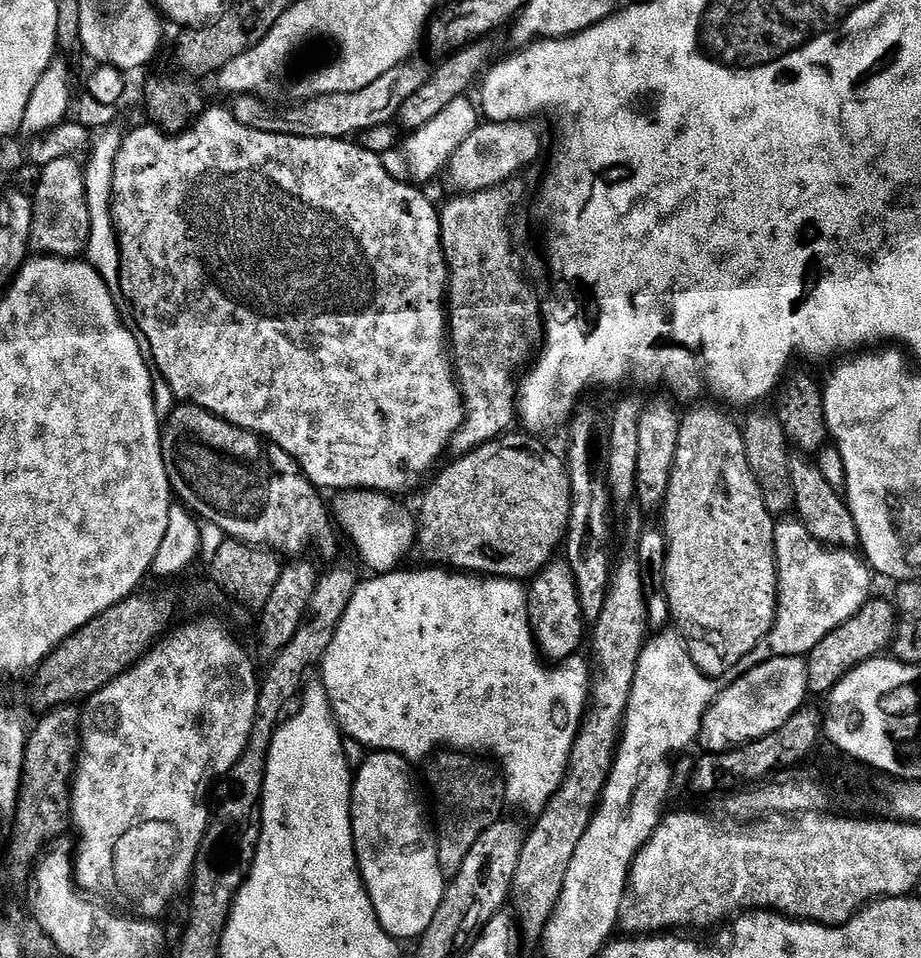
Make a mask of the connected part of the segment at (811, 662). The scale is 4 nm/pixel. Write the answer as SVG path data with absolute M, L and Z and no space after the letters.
M884 600L865 601L855 615L831 627L830 632L806 654L809 691L821 696L829 693L855 666L885 651L893 641L897 626L898 617L890 603Z

